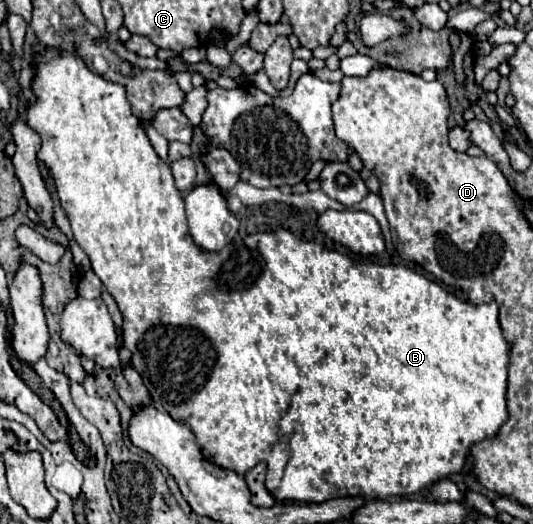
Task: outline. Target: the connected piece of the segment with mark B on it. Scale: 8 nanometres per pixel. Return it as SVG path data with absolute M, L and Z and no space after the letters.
M46 51L44 55L36 55L36 77L32 89L36 93L36 103L28 109L26 123L42 137L38 159L52 171L56 193L70 219L74 239L90 257L92 271L100 277L108 293L118 303L124 317L124 347L132 353L132 367L140 373L152 403L166 409L174 419L186 421L196 435L196 443L208 451L208 457L218 467L244 475L256 463L266 461L266 489L276 501L324 503L340 497L402 497L418 493L422 487L458 473L470 453L470 445L496 435L506 423L506 377L510 347L500 331L498 305L494 301L474 307L468 301L446 293L438 283L414 273L408 267L364 265L362 261L330 251L324 245L302 241L286 229L253 233L242 243L232 243L232 247L226 245L222 251L204 251L192 241L184 213L184 199L174 185L170 167L156 155L140 121L132 115L122 85L104 81L74 53Z

